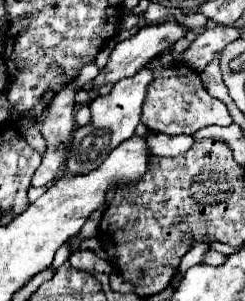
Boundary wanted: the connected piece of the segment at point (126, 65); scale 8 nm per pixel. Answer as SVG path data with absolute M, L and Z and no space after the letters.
M167 18L167 20L157 22L157 24L145 24L135 36L131 36L131 38L119 42L119 44L113 48L113 52L111 52L111 56L109 56L109 62L107 62L105 70L101 70L99 76L93 80L95 86L115 84L115 82L119 82L121 78L127 78L127 76L137 74L141 68L147 66L147 62L149 62L151 58L159 56L159 54L165 50L165 44L169 44L169 48L173 48L175 42L181 40L187 32L189 32L189 28L183 26L183 24L181 24L179 20L175 20L175 18Z

